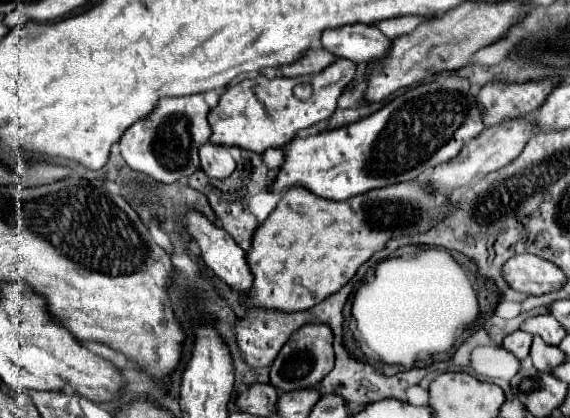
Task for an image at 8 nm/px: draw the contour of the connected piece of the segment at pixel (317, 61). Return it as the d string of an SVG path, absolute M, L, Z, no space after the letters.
M313 47L305 53L305 57L301 57L299 61L295 61L293 65L283 65L281 73L285 77L299 77L299 75L315 75L319 71L323 71L327 65L331 65L335 61L335 57L325 51L323 47Z

